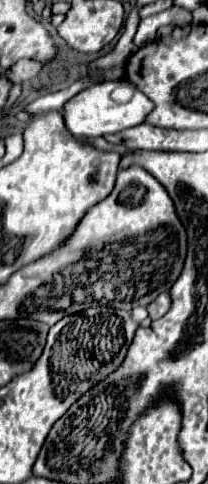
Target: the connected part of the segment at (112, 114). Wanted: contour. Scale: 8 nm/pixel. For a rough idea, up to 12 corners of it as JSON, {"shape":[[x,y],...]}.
{"shape":[[115,83],[81,91],[61,113],[75,137],[103,137],[145,123],[151,103],[111,99]]}

